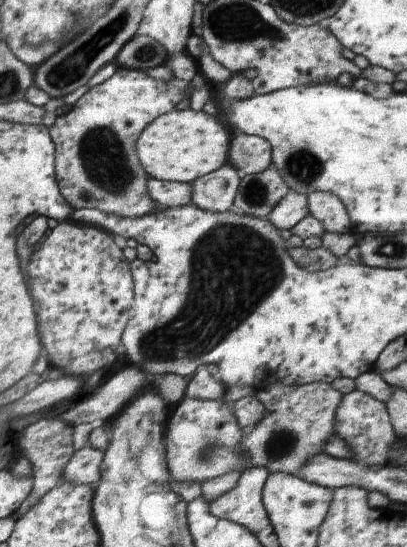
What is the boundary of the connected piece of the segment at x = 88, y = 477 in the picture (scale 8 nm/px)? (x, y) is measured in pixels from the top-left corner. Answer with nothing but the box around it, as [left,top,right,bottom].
[62,444,104,486]

